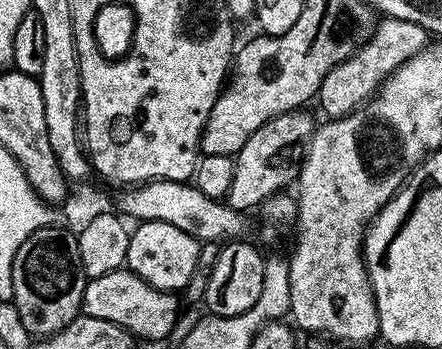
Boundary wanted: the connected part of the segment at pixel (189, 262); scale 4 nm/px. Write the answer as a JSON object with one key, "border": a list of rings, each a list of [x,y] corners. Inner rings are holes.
{"border":[[[143,220],[136,227],[130,231],[127,246],[125,263],[129,271],[159,290],[180,293],[195,274],[202,241],[191,238],[191,234],[178,230],[176,226],[171,226],[171,222]]]}

